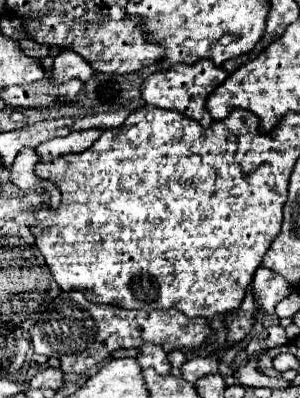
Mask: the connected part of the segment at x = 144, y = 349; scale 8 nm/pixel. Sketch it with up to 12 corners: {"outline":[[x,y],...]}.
{"outline":[[155,343],[137,347],[137,363],[167,375],[171,365],[167,353]]}

